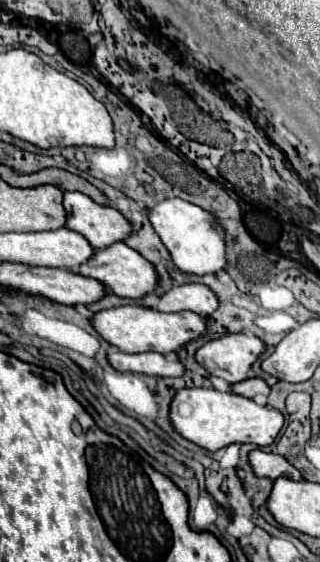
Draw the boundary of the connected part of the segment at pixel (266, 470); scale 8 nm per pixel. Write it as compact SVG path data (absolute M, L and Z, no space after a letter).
M256 448L256 450L248 452L248 462L258 478L262 478L262 476L270 478L270 480L280 478L280 476L286 476L290 480L302 478L300 472L292 464L288 464L288 460L284 456L278 456L274 452L262 452L260 448Z

